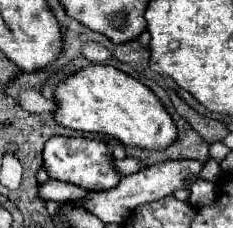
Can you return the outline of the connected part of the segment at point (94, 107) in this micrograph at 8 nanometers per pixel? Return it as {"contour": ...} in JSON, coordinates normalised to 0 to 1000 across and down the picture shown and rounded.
{"contour":[[[373,289],[253,368],[236,412],[236,526],[288,561],[459,588],[502,605],[528,640],[622,658],[708,658],[768,605],[751,535],[691,439],[597,351],[485,289]]]}

